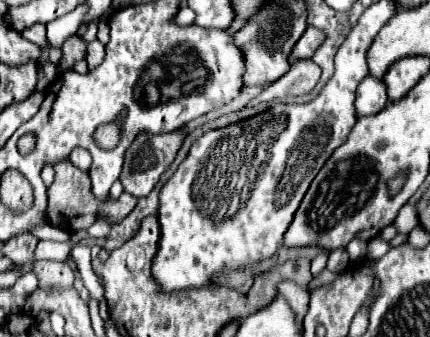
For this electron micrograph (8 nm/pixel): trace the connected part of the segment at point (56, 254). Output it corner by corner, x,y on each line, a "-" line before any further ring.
40,241
36,247
36,259
64,261
70,255
72,243
56,243
56,241

